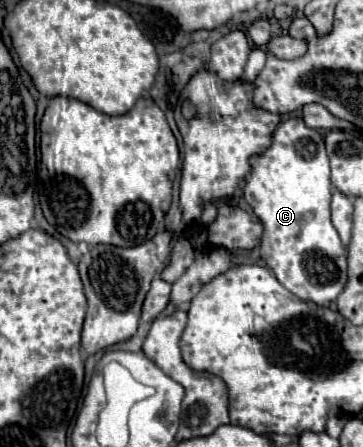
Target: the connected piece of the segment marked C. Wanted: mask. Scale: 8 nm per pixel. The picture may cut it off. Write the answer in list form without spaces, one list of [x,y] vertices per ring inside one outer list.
[[[301,117],[285,119],[275,129],[269,149],[259,157],[251,157],[251,165],[253,171],[245,185],[245,199],[263,223],[261,259],[273,269],[279,283],[299,299],[325,307],[335,303],[347,285],[347,249],[331,223],[329,159],[325,153],[323,137],[315,129],[309,129]]]

